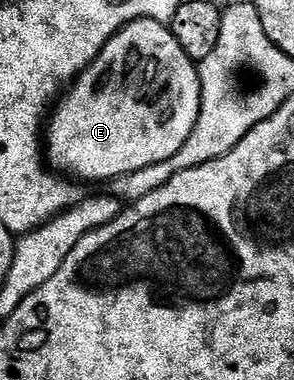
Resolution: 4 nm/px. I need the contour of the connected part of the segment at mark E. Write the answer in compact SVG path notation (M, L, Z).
M138 19L129 24L128 27L122 27L107 44L92 63L90 63L82 75L78 76L66 88L65 94L54 104L49 118L45 123L45 159L48 164L60 176L70 177L75 181L84 181L88 179L91 183L99 183L102 179L114 181L120 179L122 175L132 175L149 165L157 165L161 161L169 161L178 151L189 141L193 129L199 120L199 110L203 100L203 79L201 78L200 68L197 63L187 55L182 45L178 43L177 37L171 31L166 22L158 19Z

